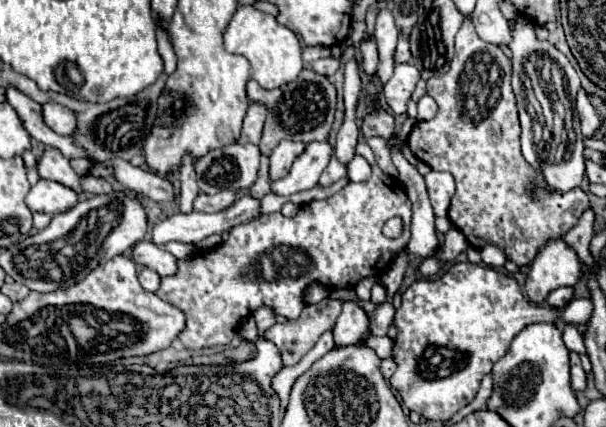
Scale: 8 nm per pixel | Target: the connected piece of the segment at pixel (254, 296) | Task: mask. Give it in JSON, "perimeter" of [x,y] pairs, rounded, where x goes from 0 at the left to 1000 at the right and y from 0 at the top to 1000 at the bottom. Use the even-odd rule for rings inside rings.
{"perimeter":[[[602,330],[589,340],[589,358],[599,363],[616,396],[609,424],[576,429],[563,447],[556,447],[553,457],[533,471],[513,471],[500,480],[487,508],[467,508],[464,499],[447,499],[388,527],[381,536],[381,560],[365,569],[358,583],[325,593],[309,607],[292,607],[292,639],[282,649],[266,649],[266,672],[259,681],[259,696],[302,728],[305,770],[295,780],[295,799],[309,817],[375,808],[384,794],[394,756],[431,714],[450,719],[457,738],[470,738],[474,747],[490,747],[500,724],[500,681],[517,658],[526,658],[540,677],[569,677],[569,672],[583,677],[596,653],[622,649],[635,639],[649,602],[678,560],[678,504],[682,504],[678,471],[668,443],[662,438],[662,429],[625,396],[616,354]],[[652,504],[665,513],[668,536],[662,555],[639,560],[629,546],[629,536],[635,518]]]}

